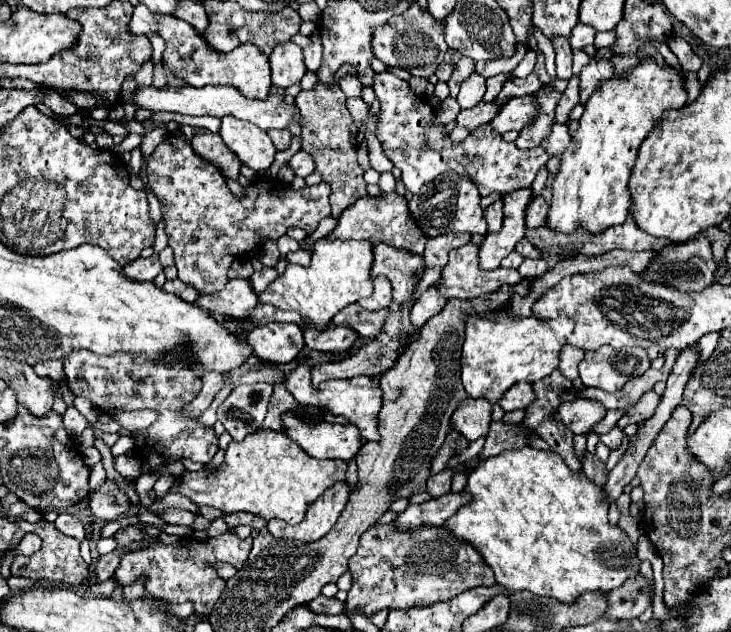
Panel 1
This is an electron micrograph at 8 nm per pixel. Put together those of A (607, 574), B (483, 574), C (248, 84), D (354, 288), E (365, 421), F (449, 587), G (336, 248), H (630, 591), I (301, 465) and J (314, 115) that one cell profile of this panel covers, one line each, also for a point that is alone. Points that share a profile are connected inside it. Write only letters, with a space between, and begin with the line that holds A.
A
B F
C
D G
E
H
I
J

